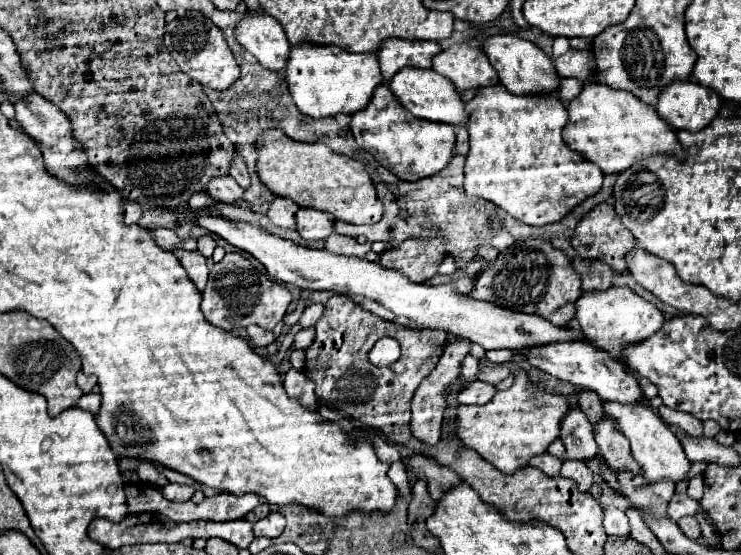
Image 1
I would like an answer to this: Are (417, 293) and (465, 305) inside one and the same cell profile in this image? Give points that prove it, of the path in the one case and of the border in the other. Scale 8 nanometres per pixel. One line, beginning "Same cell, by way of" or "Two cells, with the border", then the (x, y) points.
Same cell, by way of (441, 298)

